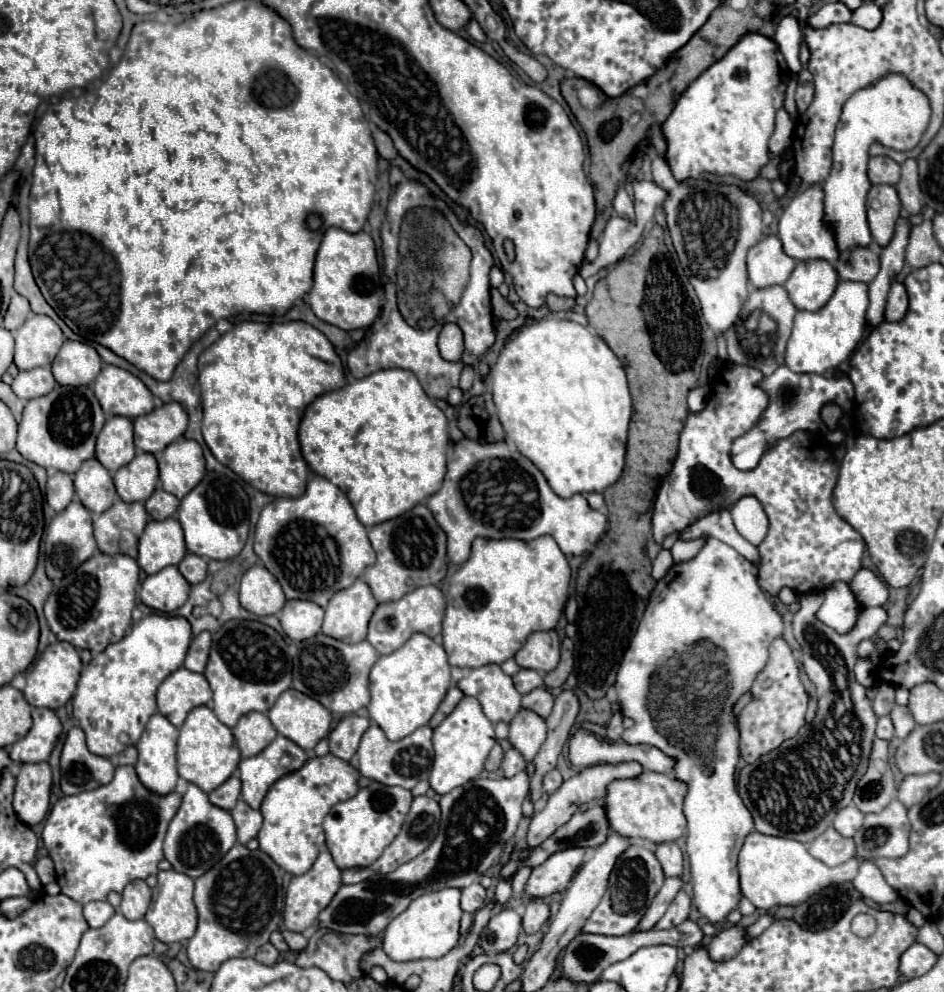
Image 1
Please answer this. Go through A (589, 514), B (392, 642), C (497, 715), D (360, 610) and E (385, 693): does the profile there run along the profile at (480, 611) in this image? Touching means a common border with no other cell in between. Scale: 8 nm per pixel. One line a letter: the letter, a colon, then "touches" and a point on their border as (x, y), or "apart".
A: touches (513, 538)
B: touches (442, 628)
C: touches (484, 664)
D: apart
E: touches (447, 658)

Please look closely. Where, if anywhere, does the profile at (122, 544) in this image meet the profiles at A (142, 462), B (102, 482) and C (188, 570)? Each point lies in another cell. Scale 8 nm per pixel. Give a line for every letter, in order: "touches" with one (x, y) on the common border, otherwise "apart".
A: touches (130, 502)
B: touches (108, 507)
C: apart

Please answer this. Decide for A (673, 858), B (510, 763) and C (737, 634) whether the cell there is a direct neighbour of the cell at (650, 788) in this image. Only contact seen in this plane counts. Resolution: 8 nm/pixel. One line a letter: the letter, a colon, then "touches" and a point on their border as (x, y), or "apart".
A: touches (665, 842)
B: apart
C: touches (683, 803)

